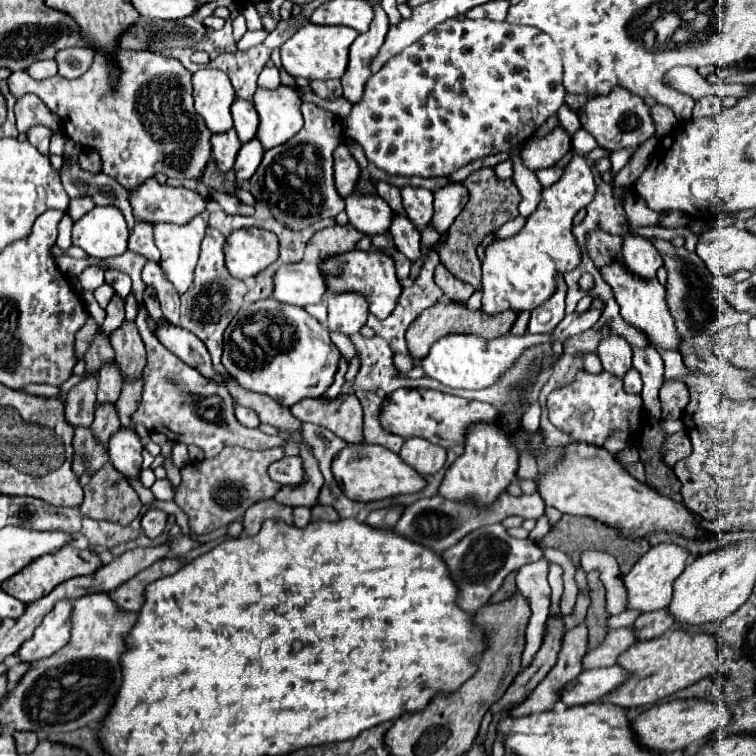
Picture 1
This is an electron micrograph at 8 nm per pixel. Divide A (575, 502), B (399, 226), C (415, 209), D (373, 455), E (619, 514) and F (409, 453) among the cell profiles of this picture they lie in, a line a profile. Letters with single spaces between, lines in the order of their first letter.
A E
B
C
D
F

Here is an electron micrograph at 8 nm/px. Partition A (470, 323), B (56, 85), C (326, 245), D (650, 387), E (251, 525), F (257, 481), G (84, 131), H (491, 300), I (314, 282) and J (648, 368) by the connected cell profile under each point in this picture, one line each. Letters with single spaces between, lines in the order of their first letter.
A
B G
C
D J
E
F
H
I

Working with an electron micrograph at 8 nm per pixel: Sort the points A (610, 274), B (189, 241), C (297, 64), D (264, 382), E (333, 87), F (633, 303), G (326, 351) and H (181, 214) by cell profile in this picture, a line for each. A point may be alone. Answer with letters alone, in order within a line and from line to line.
A F
B
C
D G
E
H

